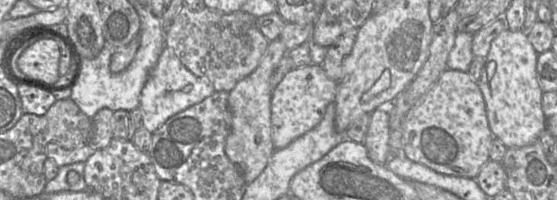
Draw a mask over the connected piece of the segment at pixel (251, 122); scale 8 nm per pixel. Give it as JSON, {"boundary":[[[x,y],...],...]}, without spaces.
{"boundary":[[[278,38],[269,41],[267,50],[257,68],[240,80],[229,92],[229,108],[232,127],[226,140],[225,152],[230,160],[243,172],[247,184],[253,182],[265,169],[275,151],[271,138],[271,97],[270,79],[277,65],[288,52]]]}

